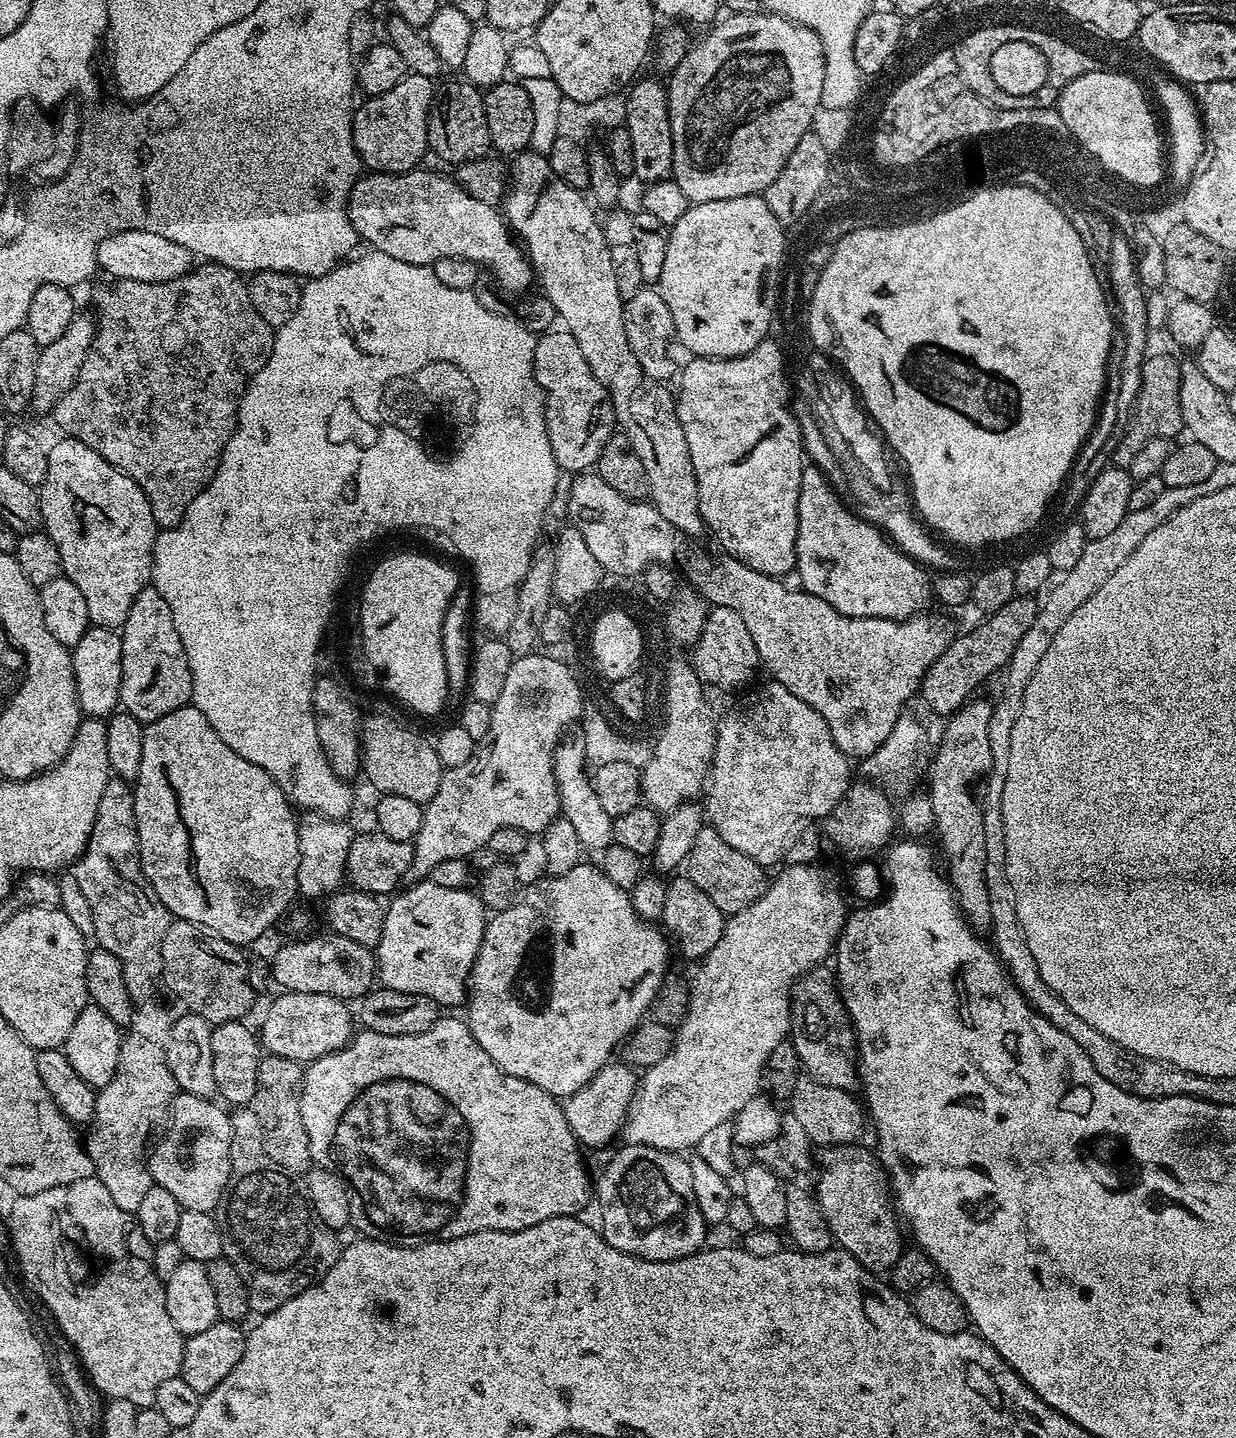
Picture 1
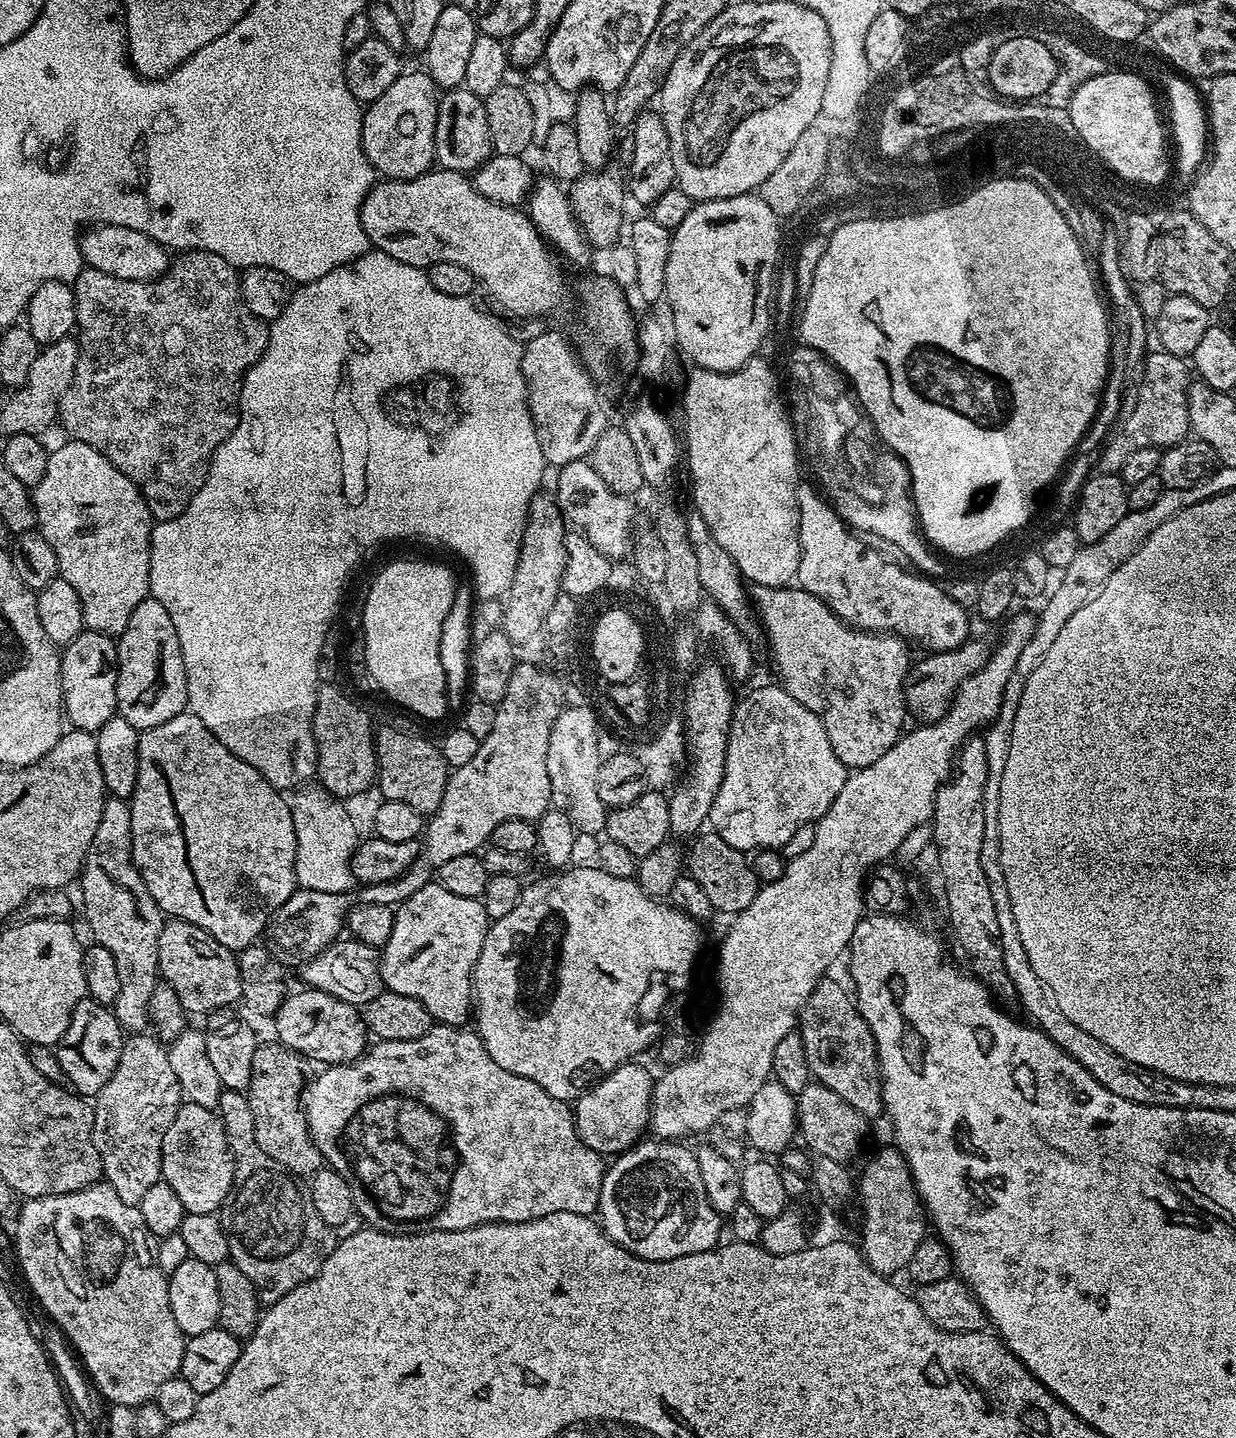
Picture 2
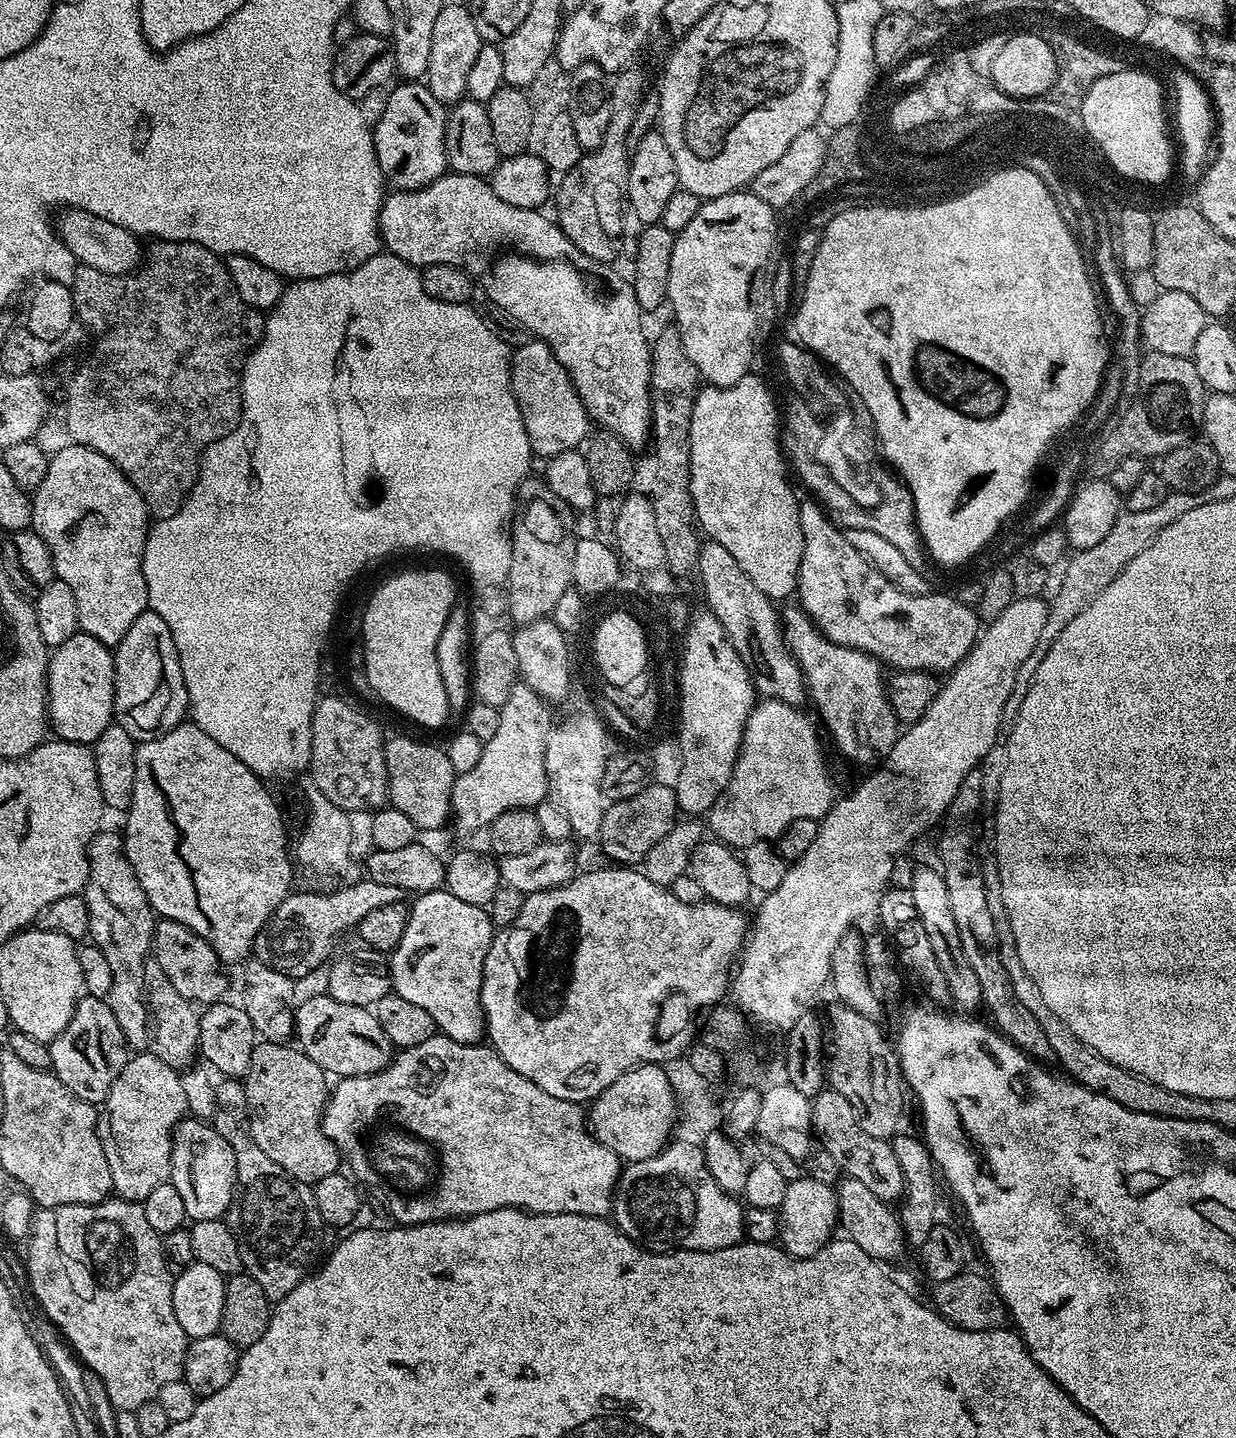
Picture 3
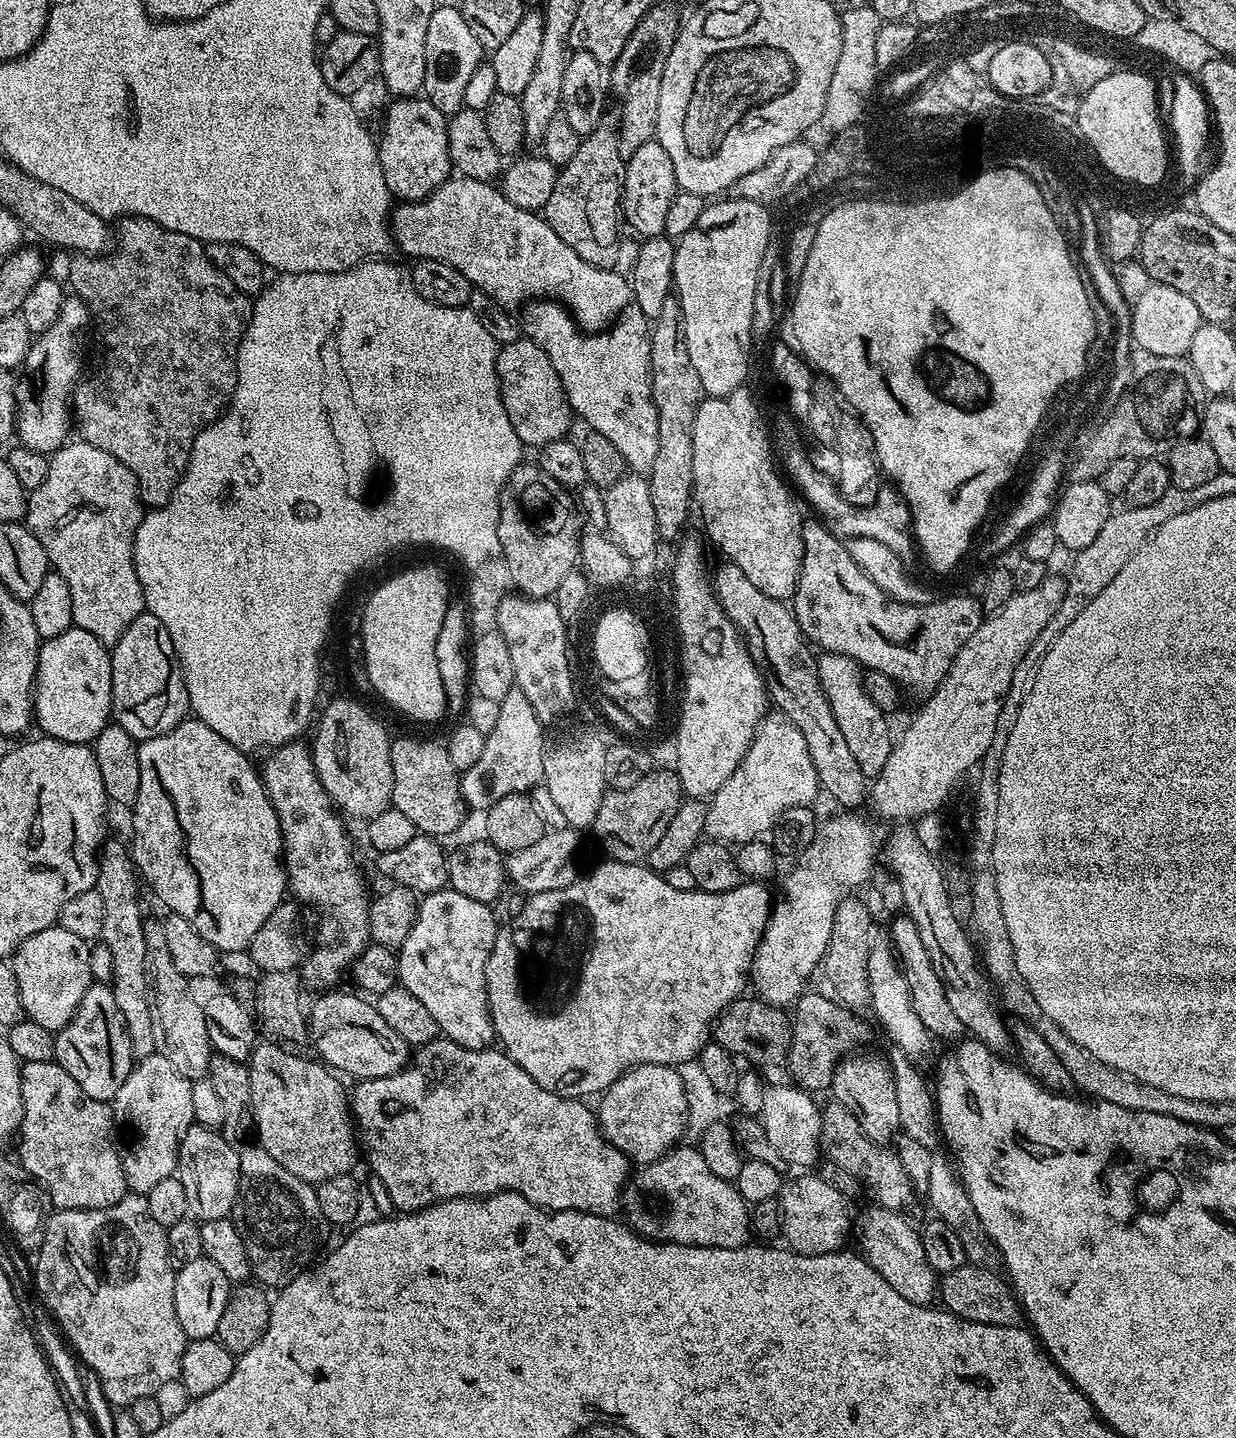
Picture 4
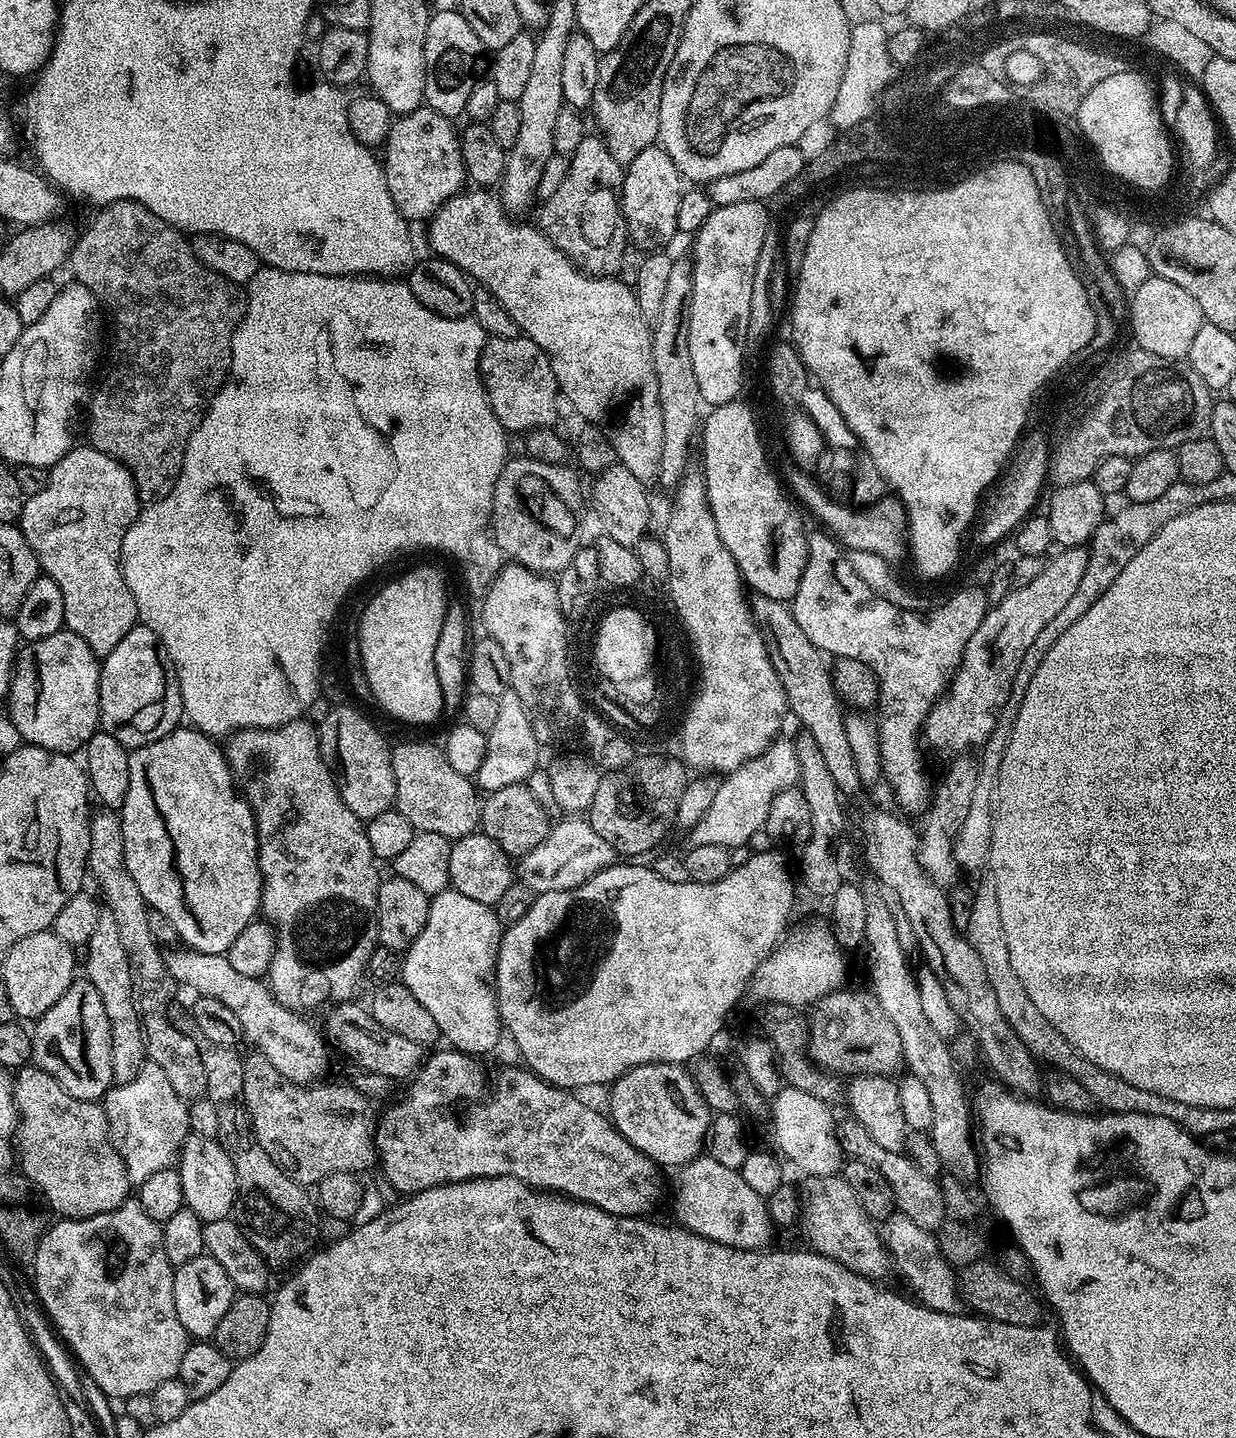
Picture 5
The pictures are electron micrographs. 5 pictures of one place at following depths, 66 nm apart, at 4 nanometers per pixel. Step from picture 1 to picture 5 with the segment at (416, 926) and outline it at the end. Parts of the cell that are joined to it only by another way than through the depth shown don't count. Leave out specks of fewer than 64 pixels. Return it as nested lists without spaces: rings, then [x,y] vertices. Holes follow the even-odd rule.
[[[445,890],[429,899],[426,926],[422,926],[418,938],[414,938],[402,956],[402,983],[426,1010],[430,1010],[434,1022],[438,1022],[441,1037],[445,1041],[448,1039],[455,1051],[477,1058],[483,1057],[483,1052],[494,1051],[502,1037],[494,987],[501,935],[502,922],[496,917],[495,907],[474,902],[474,898],[466,898],[466,894],[458,894],[455,890]]]

